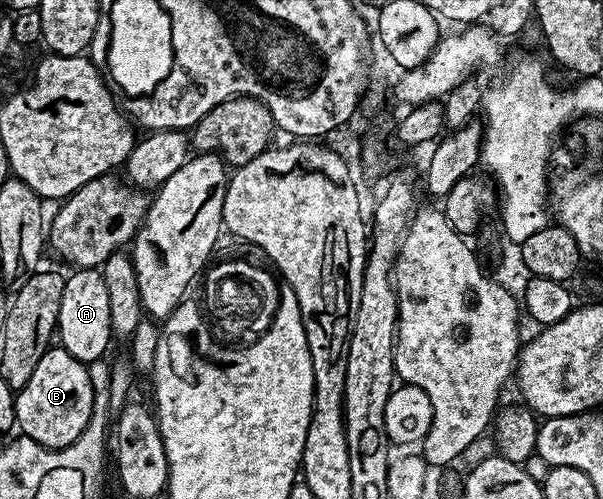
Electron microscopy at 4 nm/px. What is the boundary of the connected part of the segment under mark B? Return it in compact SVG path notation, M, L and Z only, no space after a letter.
M50 346L39 358L31 382L16 393L17 422L20 435L31 438L44 448L66 448L83 434L93 413L93 387L86 365L79 358L71 358L60 346Z

